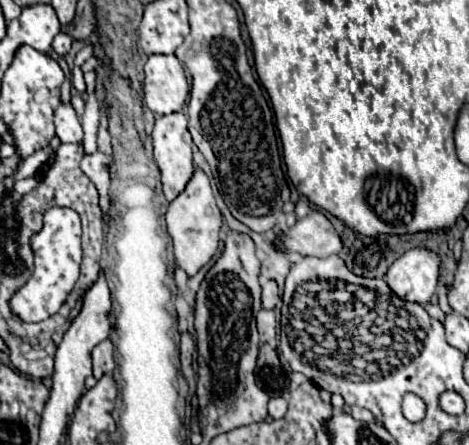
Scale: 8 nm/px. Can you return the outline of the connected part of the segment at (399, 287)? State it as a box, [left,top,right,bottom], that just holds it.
[385,247,439,305]

